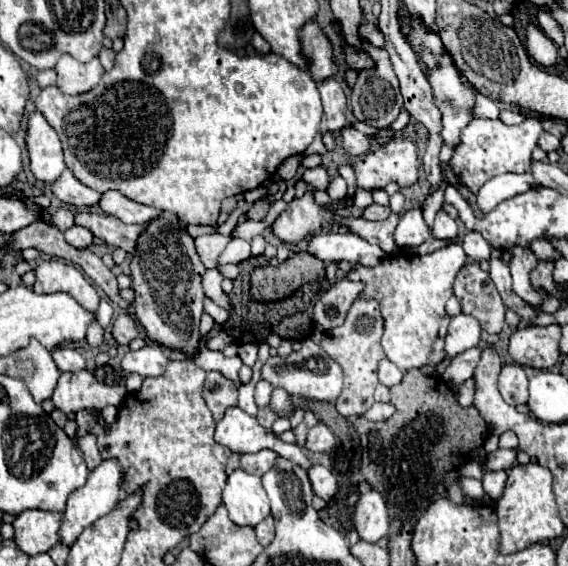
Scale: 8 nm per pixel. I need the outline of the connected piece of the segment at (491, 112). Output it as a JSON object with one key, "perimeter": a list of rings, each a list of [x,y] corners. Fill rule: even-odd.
{"perimeter":[[[460,74],[460,82],[466,86],[466,88],[470,88],[472,92],[474,92],[474,106],[470,108],[470,112],[474,114],[474,116],[478,116],[478,118],[490,118],[490,120],[498,120],[498,116],[500,116],[500,108],[494,104],[494,100],[490,100],[488,96],[484,96],[484,94],[480,94],[462,74]]]}

